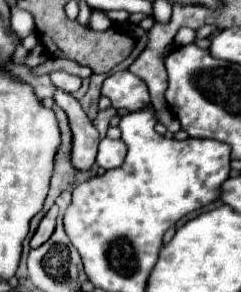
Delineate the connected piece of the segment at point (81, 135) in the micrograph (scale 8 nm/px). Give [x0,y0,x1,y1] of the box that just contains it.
[55,90,99,172]

